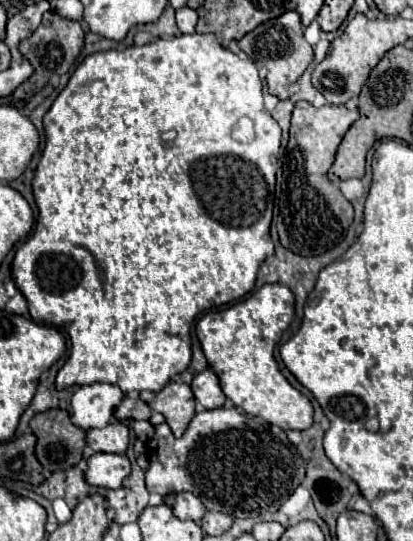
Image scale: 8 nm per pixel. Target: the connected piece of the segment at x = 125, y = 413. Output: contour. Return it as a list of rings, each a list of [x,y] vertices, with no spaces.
[[[125,395],[123,401],[117,405],[117,411],[115,411],[115,417],[119,421],[125,421],[125,419],[149,419],[151,417],[151,409],[145,401],[141,401],[139,397],[135,395]]]

